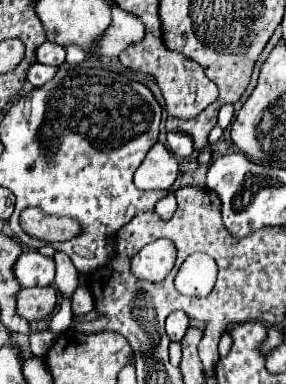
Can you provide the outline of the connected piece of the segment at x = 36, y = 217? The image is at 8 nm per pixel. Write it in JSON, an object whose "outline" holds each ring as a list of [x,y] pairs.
{"outline":[[[32,207],[22,211],[20,227],[28,235],[46,243],[70,240],[74,235],[78,235],[78,231],[80,231],[80,227],[74,219],[52,217],[52,215],[46,215],[46,213],[38,211],[38,209],[32,209]]]}

